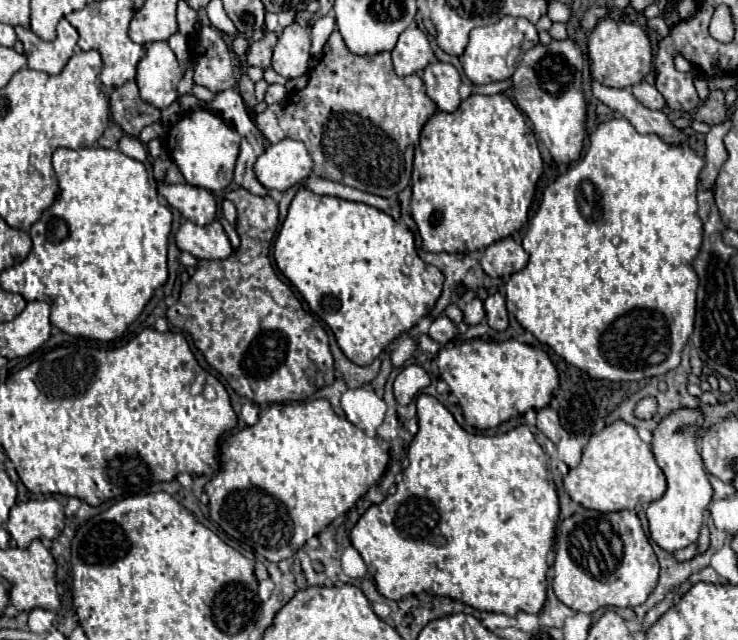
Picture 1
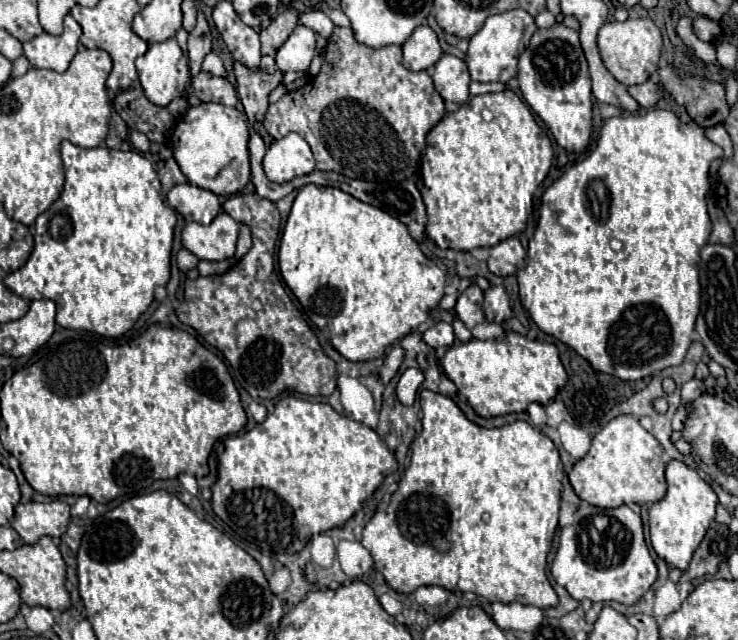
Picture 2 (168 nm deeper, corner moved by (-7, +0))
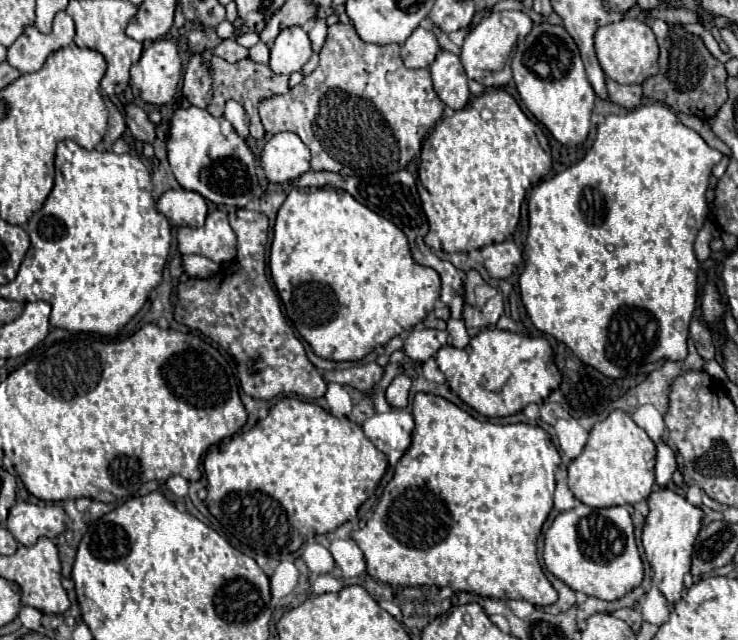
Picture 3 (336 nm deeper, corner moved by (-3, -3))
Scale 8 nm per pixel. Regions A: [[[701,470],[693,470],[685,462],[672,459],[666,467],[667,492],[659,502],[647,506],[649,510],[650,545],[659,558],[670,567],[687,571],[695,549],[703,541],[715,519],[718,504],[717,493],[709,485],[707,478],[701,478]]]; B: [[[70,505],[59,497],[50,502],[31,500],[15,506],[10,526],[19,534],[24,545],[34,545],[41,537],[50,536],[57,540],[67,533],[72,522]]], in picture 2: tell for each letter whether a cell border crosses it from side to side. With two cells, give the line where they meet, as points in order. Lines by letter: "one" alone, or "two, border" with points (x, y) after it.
A: one
B: one

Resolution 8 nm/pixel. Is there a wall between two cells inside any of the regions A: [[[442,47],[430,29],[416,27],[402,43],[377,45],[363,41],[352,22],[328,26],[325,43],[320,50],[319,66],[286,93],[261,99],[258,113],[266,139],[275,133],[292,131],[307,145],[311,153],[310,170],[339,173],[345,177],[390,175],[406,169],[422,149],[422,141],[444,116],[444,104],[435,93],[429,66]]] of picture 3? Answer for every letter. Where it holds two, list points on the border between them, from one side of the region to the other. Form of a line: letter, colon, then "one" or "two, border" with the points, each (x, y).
A: two, border (400, 46), (400, 58), (408, 67), (427, 68)

